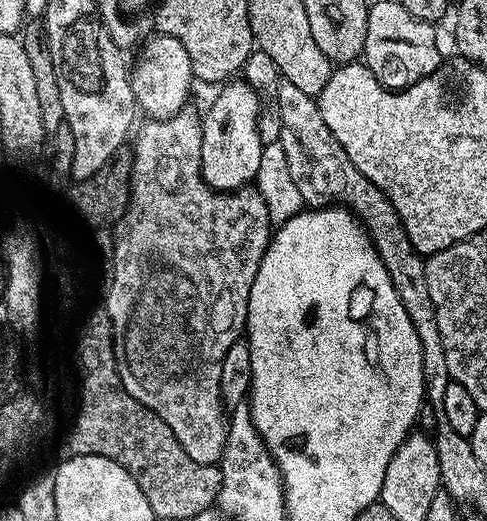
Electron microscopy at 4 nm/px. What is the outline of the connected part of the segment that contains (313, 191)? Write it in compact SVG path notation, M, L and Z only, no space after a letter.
M282 80L276 105L282 122L280 143L288 154L288 166L303 201L311 209L327 206L349 208L369 234L376 254L380 254L380 262L384 262L384 270L388 270L388 278L392 278L392 286L396 286L396 294L400 294L400 302L404 302L412 326L416 326L426 383L425 399L441 418L444 414L444 390L448 390L452 381L448 374L448 361L444 358L444 342L440 342L440 326L436 326L436 306L432 306L432 294L428 294L426 261L422 253L412 246L412 238L408 238L408 230L404 230L404 222L400 222L400 214L396 214L392 202L388 202L386 195L368 182L356 166L352 166L348 154L344 154L340 142L336 142L332 130L328 130L324 123L317 99L292 86L292 82Z

